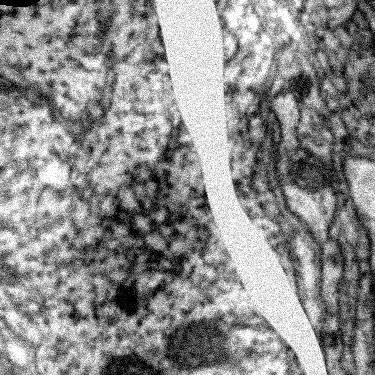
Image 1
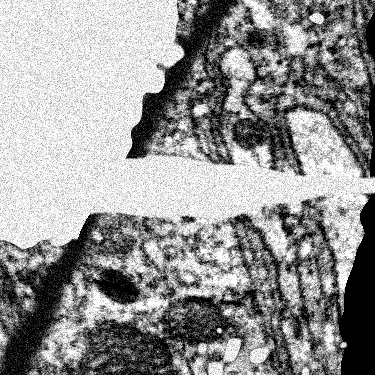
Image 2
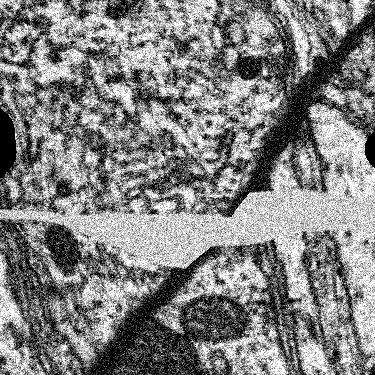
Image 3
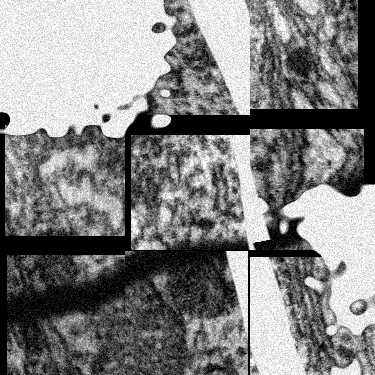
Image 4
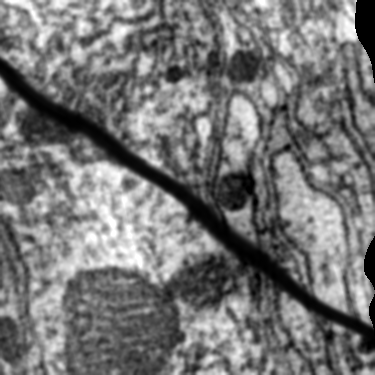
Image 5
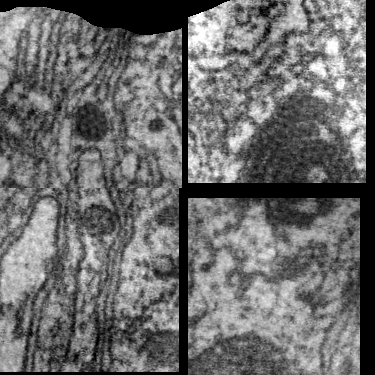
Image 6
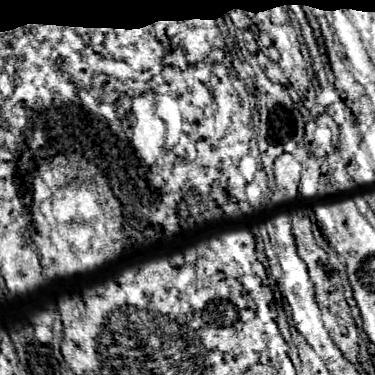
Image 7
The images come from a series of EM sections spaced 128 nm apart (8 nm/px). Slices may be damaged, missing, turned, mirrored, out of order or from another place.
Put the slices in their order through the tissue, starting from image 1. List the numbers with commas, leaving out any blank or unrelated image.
1, 2, 3, 4, 5, 6, 7

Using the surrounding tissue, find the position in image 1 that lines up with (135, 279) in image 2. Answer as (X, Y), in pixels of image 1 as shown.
(141, 295)

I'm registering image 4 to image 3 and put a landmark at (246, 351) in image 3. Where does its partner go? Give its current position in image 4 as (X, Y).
(234, 334)

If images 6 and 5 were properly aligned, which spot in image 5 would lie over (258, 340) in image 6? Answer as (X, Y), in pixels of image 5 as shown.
(92, 270)

